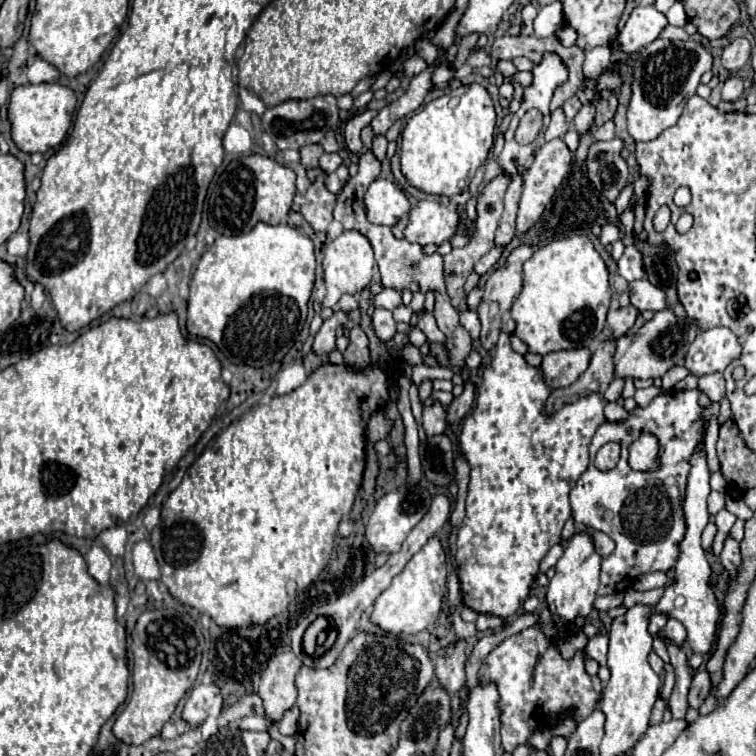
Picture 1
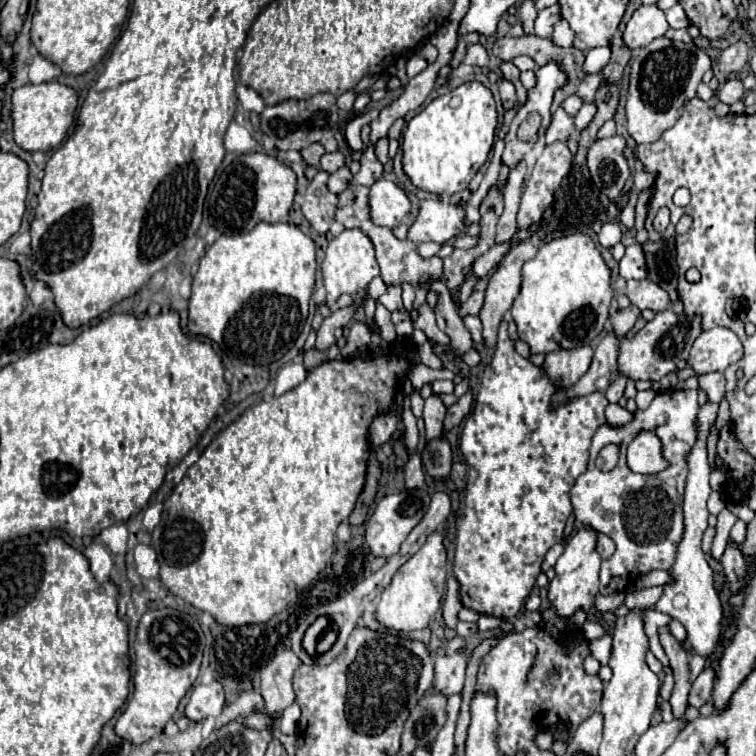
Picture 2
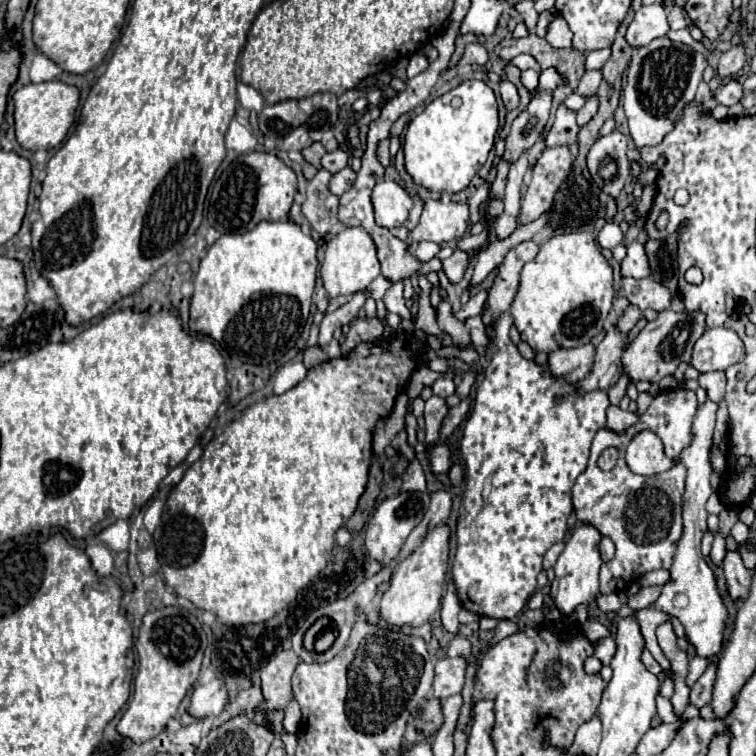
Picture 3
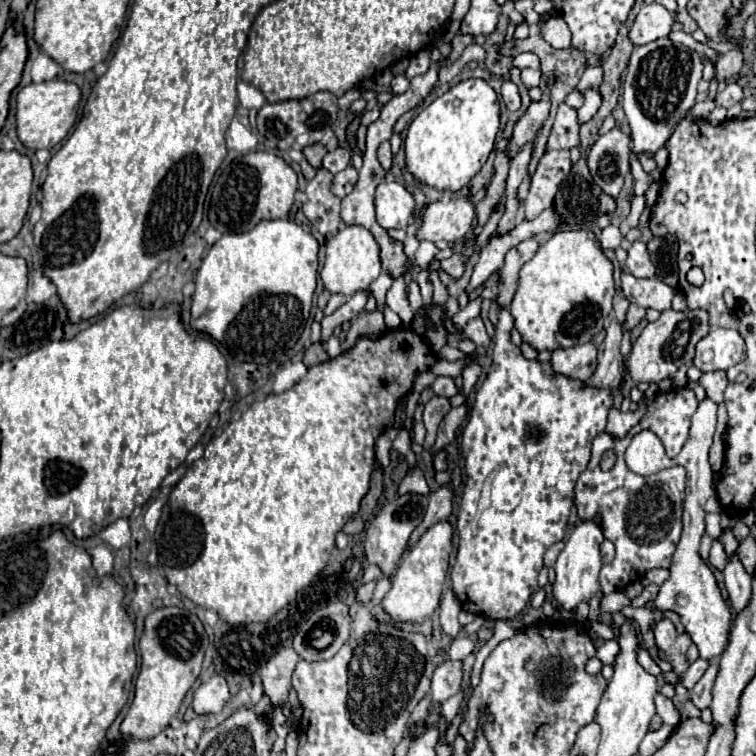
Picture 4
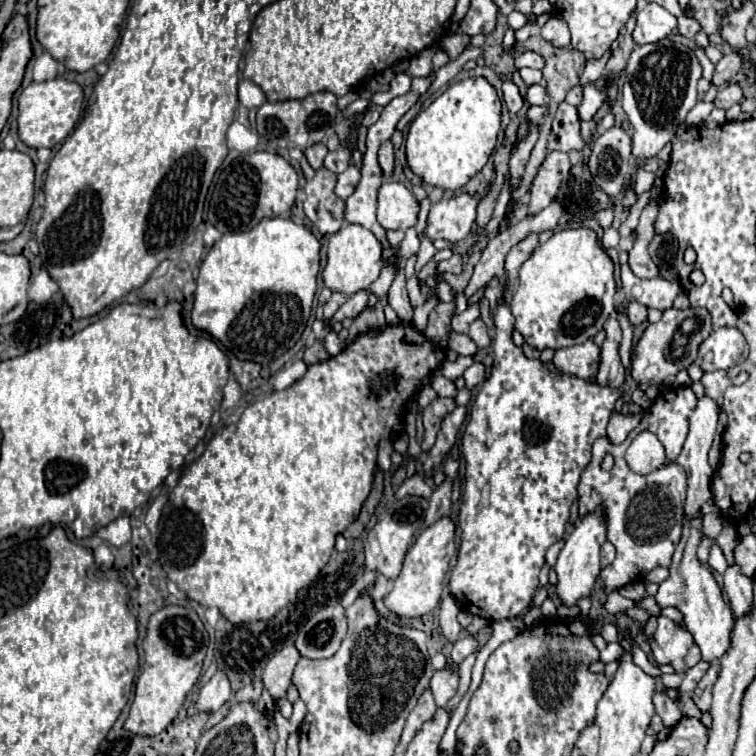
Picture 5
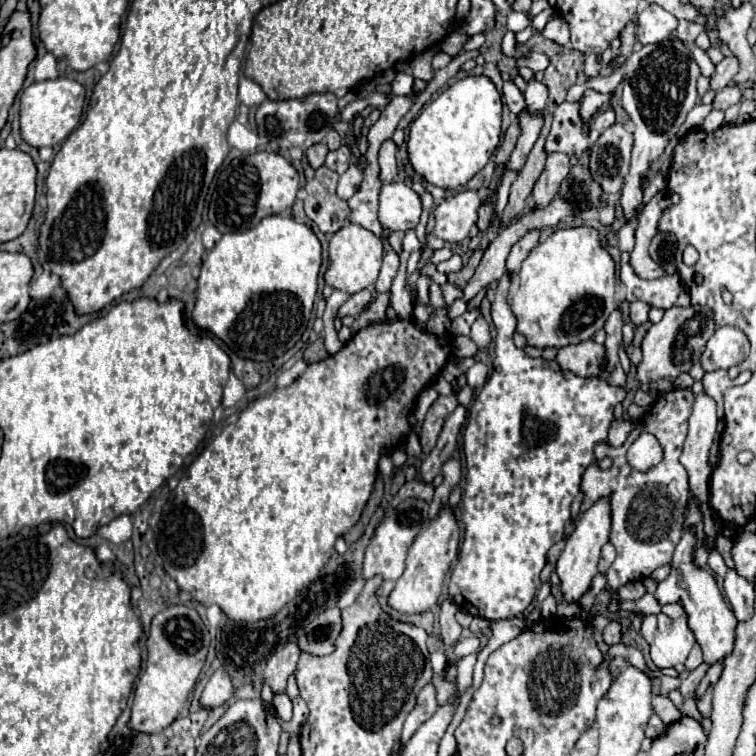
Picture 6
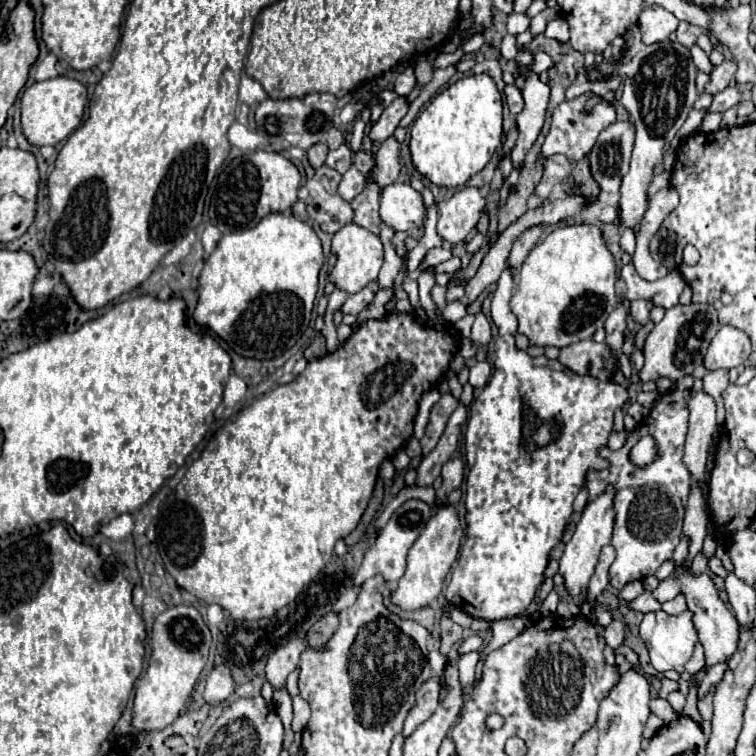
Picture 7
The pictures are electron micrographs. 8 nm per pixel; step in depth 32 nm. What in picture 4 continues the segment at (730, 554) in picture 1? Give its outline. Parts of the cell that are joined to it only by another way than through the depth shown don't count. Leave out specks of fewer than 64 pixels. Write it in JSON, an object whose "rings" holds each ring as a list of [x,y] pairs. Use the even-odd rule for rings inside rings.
{"rings":[[[736,554],[728,556],[726,568],[724,568],[724,582],[726,582],[728,596],[732,600],[732,606],[736,608],[736,612],[740,612],[740,608],[748,604],[748,596],[752,594],[752,574],[744,570]]]}

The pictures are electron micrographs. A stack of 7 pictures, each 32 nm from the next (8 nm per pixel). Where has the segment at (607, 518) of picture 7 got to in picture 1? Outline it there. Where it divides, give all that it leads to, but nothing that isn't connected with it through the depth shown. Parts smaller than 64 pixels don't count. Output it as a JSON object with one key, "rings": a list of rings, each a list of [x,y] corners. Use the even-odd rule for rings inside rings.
{"rings":[[[576,534],[572,540],[568,540],[568,546],[556,564],[556,574],[550,580],[546,592],[548,610],[552,612],[552,620],[556,626],[564,626],[578,616],[586,618],[590,614],[600,584],[598,576],[600,576],[600,556],[592,548],[592,538],[588,534]]]}

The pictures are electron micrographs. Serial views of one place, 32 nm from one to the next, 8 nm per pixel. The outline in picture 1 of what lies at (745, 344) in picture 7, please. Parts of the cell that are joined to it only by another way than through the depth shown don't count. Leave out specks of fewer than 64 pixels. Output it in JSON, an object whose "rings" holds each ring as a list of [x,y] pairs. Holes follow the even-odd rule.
{"rings":[[[728,328],[704,330],[690,344],[686,354],[686,368],[694,376],[724,372],[724,368],[740,356],[740,342]]]}

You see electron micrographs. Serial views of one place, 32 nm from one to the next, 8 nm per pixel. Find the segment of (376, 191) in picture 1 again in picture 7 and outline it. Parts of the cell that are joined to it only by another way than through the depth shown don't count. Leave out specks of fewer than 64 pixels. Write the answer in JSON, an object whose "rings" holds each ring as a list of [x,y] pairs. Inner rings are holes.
{"rings":[[[394,182],[382,188],[380,194],[380,220],[394,230],[414,232],[422,226],[426,208],[422,194],[410,184]]]}

